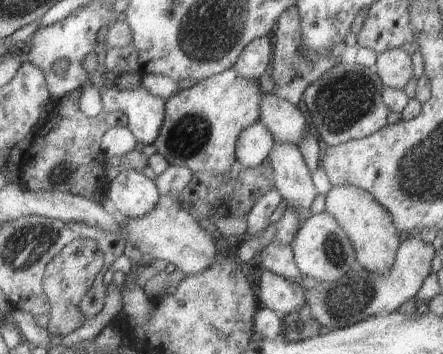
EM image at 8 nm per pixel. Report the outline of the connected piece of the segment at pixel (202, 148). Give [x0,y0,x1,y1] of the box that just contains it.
[151,67,262,174]

